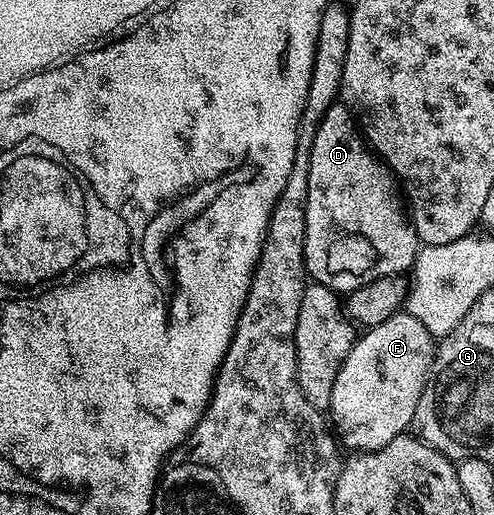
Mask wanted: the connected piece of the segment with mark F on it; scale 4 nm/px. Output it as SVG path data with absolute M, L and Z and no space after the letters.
M405 311L393 313L384 323L365 330L355 340L336 375L336 383L332 383L332 399L328 410L333 432L345 448L347 445L354 453L374 453L411 428L416 415L416 403L420 403L426 377L430 374L430 364L434 361L435 348L436 338L430 334L428 327Z

